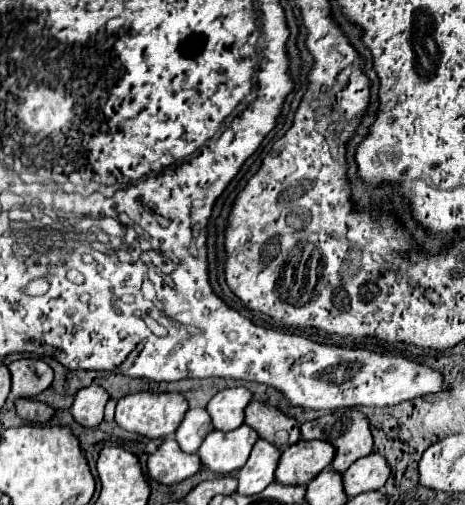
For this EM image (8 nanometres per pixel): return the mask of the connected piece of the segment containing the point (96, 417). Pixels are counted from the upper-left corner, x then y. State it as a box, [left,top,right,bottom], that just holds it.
[71,385,109,427]

